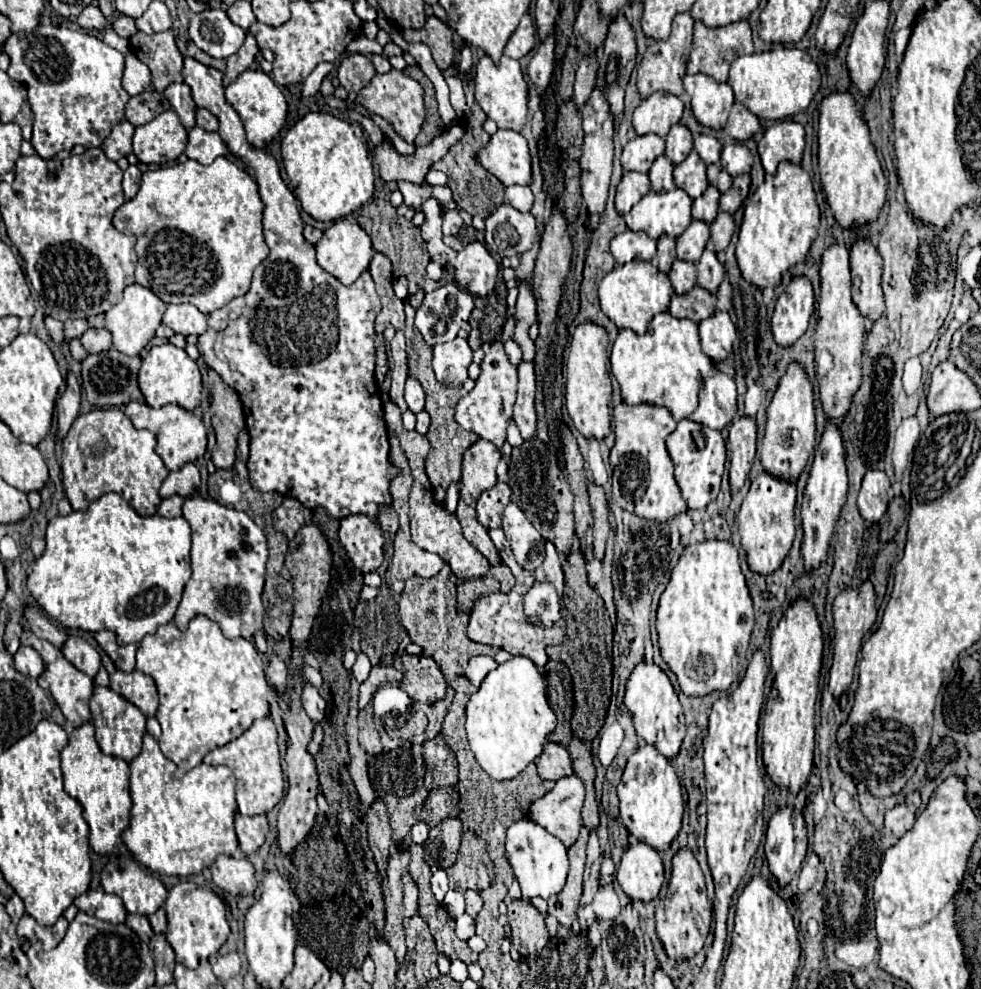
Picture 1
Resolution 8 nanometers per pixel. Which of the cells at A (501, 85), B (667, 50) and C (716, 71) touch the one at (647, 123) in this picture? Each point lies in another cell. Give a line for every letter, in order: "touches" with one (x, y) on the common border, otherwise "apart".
A: apart
B: touches (664, 91)
C: apart

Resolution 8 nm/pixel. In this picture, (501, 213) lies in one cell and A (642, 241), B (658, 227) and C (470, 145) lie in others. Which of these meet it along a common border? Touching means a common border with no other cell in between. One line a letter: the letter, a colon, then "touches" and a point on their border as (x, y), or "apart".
A: apart
B: apart
C: touches (494, 210)

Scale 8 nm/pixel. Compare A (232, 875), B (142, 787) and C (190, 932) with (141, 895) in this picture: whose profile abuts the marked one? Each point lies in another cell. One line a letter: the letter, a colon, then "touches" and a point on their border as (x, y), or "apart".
A: apart
B: touches (143, 865)
C: touches (166, 898)

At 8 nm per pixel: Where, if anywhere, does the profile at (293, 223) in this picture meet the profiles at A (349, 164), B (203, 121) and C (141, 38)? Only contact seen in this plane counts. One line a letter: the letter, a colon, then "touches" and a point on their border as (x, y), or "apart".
A: touches (296, 199)
B: touches (212, 115)
C: touches (182, 70)

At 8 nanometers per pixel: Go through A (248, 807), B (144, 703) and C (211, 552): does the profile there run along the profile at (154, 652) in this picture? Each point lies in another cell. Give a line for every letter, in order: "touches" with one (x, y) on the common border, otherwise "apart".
A: touches (234, 738)
B: touches (155, 685)
C: touches (214, 621)

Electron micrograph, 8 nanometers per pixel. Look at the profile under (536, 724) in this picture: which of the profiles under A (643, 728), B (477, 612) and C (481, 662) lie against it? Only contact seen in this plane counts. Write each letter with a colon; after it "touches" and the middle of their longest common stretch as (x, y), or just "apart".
A: apart
B: touches (530, 659)
C: touches (487, 673)

